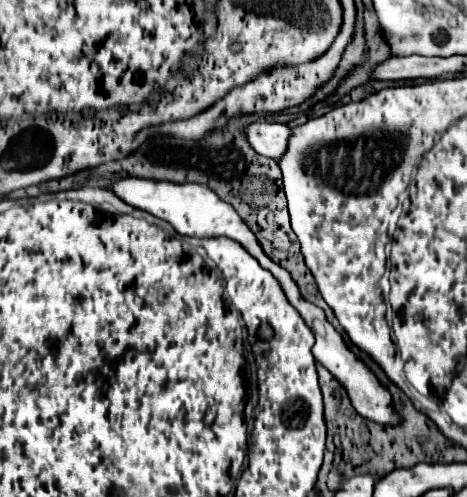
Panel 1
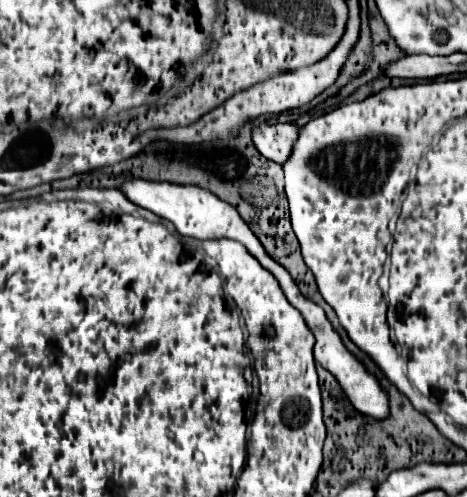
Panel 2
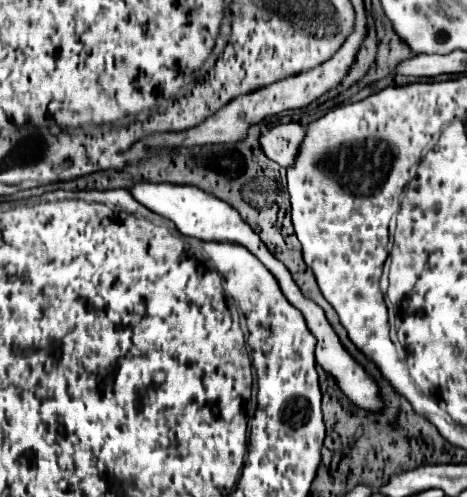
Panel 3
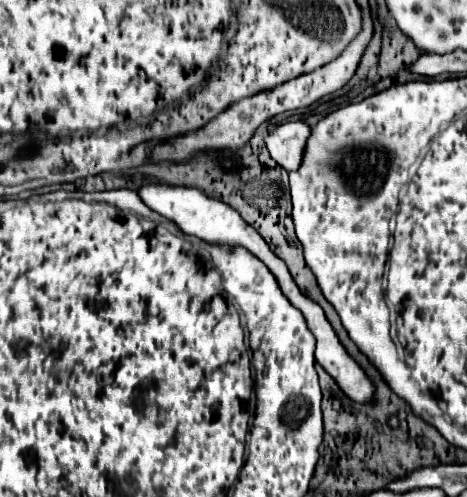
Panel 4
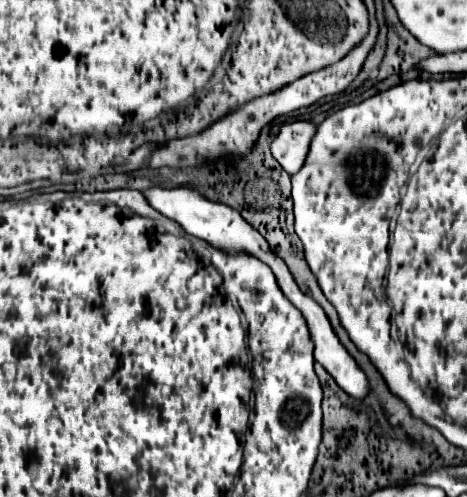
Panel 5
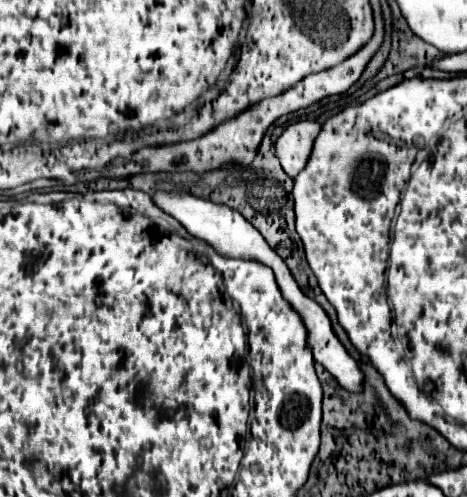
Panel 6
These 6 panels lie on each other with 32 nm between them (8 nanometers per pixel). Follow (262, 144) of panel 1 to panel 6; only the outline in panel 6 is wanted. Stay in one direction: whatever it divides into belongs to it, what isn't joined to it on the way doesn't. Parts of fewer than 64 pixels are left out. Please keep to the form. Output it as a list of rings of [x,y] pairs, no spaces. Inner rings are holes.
[[[298,122],[284,130],[284,134],[276,142],[276,154],[284,172],[290,178],[296,178],[298,172],[306,168],[308,156],[312,152],[312,144],[320,134],[320,122]]]

